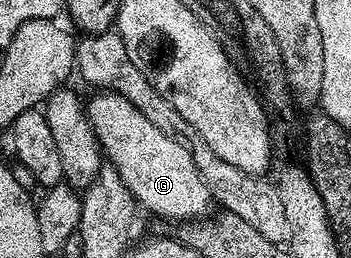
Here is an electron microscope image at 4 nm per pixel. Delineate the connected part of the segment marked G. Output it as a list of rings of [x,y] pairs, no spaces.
[[[114,91],[95,93],[91,100],[86,100],[85,108],[100,152],[114,167],[121,181],[125,181],[129,193],[142,210],[144,207],[163,219],[191,219],[187,221],[195,221],[198,215],[208,214],[206,211],[213,207],[211,191],[201,173],[197,173],[197,165],[193,165],[188,144],[165,137],[157,125],[145,118],[141,109]]]

